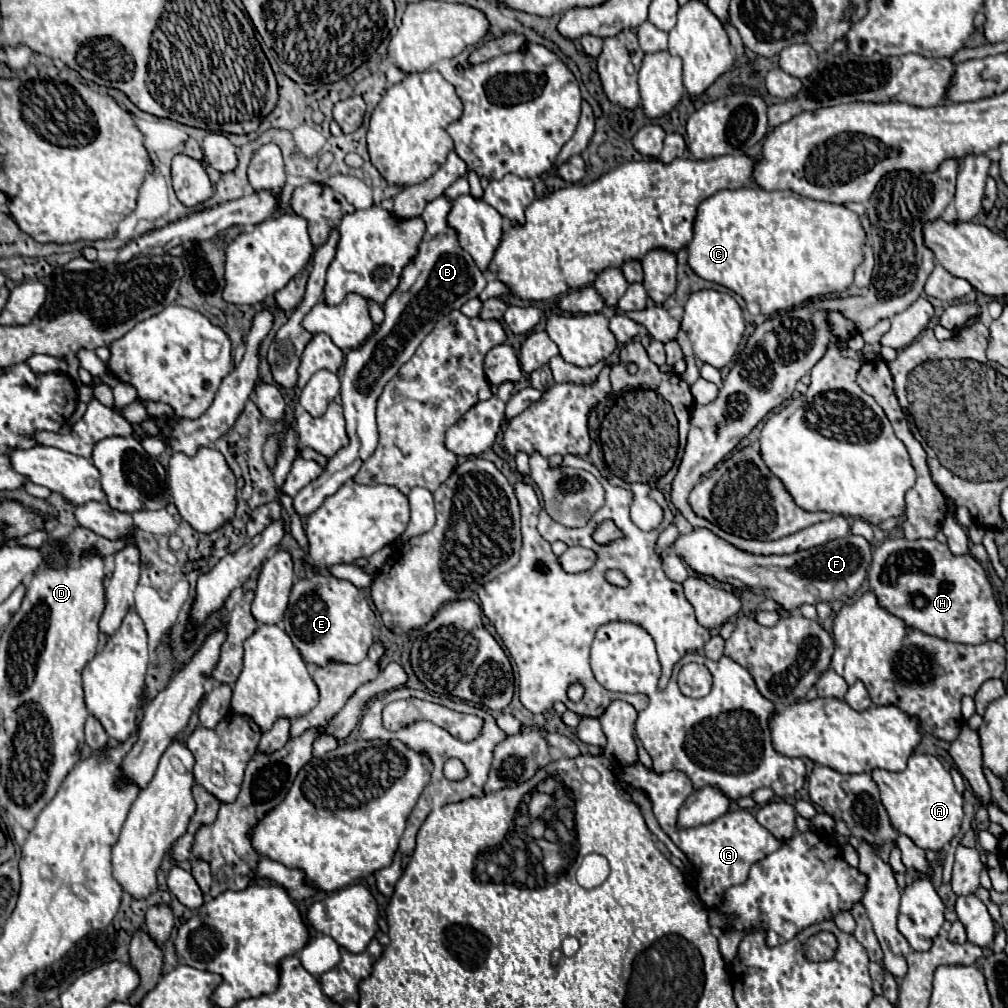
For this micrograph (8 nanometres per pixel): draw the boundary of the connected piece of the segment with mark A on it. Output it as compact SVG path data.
M912 754L908 766L902 772L888 772L876 768L872 772L874 782L880 788L882 804L890 816L892 826L912 838L912 842L922 850L942 850L958 832L964 818L962 804L964 798L956 790L950 772L942 766L936 756Z

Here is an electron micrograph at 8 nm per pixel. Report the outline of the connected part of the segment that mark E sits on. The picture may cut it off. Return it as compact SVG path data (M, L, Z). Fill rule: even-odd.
M312 572L292 586L284 630L308 664L324 666L330 660L358 664L366 658L374 642L374 612L364 592L352 582L338 580L332 574Z

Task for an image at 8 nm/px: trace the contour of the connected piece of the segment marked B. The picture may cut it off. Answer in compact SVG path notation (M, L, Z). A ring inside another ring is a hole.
M444 196L432 200L424 208L422 220L426 222L426 234L422 238L418 254L404 268L398 288L382 306L386 316L384 322L378 326L378 330L374 330L374 334L368 336L364 344L346 354L344 372L340 378L340 396L350 444L344 446L334 458L330 458L324 472L294 496L294 510L300 516L310 516L310 512L316 512L328 496L334 496L334 492L338 492L338 488L348 482L348 478L352 480L356 476L364 460L370 458L378 444L374 410L386 382L398 374L400 366L410 360L410 356L414 356L416 348L438 320L448 316L452 310L460 310L466 300L476 298L486 286L484 272L474 264L472 256L460 248L456 232L448 226L448 210L450 202Z

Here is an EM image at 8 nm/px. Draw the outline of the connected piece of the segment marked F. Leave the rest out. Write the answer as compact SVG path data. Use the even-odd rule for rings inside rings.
M692 530L690 534L678 536L674 550L688 566L692 566L694 572L728 582L736 588L748 588L754 594L776 600L786 610L796 610L800 604L850 598L864 582L872 562L870 544L862 536L854 534L786 556L754 556L734 548L708 530Z

